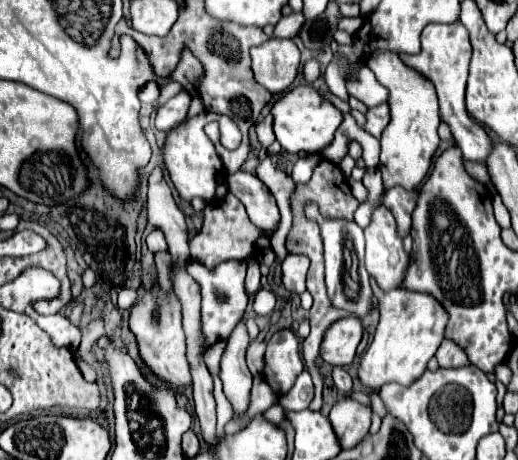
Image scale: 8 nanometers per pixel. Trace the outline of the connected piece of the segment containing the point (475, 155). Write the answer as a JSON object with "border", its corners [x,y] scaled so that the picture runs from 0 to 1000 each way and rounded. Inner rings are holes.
{"border":[[[826,52],[815,74],[815,109],[807,117],[776,117],[772,130],[784,143],[803,148],[807,161],[826,170],[846,204],[849,222],[849,257],[869,274],[873,296],[880,304],[880,317],[892,326],[900,348],[919,348],[919,352],[938,352],[946,326],[950,326],[950,304],[934,287],[934,278],[900,243],[896,230],[896,191],[900,191],[900,165],[903,165],[903,135],[907,135],[907,87],[903,70],[892,52]]]}

